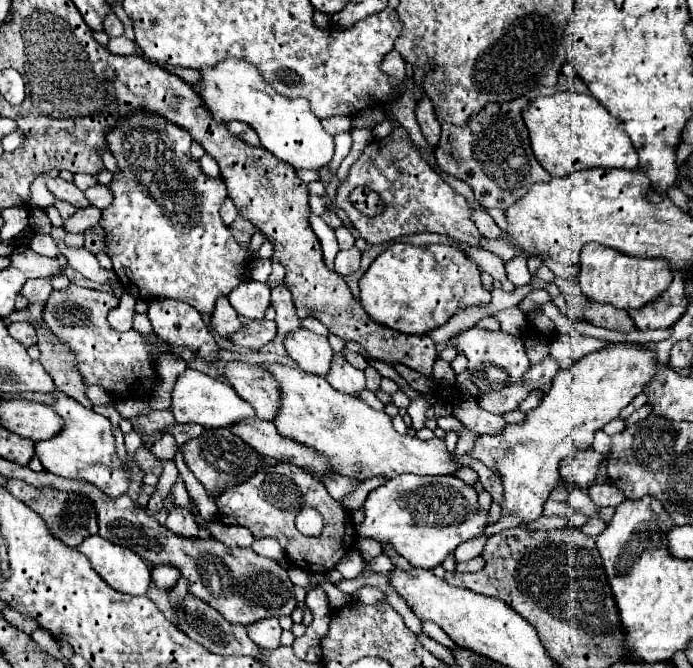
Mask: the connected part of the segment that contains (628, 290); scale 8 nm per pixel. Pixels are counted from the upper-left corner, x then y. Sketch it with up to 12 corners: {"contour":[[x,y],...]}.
{"contour":[[582,247],[582,293],[640,309],[670,287],[664,259]]}

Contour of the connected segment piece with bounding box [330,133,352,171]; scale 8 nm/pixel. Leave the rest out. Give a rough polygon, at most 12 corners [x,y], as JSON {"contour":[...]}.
{"contour":[[350,133],[334,137],[336,153],[330,169],[336,171],[352,149]]}

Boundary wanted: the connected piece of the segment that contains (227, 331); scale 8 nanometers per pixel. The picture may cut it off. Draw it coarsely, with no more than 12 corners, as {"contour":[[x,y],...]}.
{"contour":[[226,297],[216,301],[210,329],[228,337],[240,329],[238,315]]}

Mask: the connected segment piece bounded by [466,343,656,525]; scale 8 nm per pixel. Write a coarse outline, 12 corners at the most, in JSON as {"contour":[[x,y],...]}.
{"contour":[[616,343],[560,371],[536,409],[466,455],[504,483],[524,525],[558,487],[560,461],[656,373]]}

